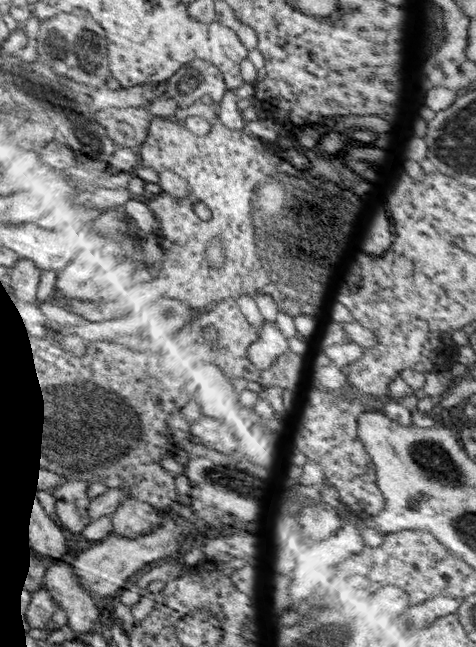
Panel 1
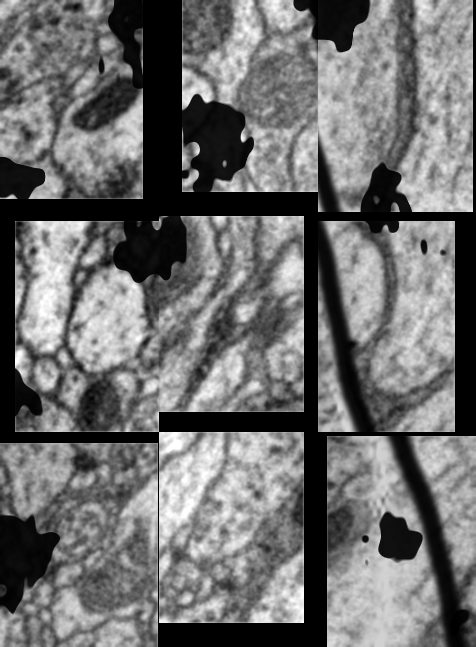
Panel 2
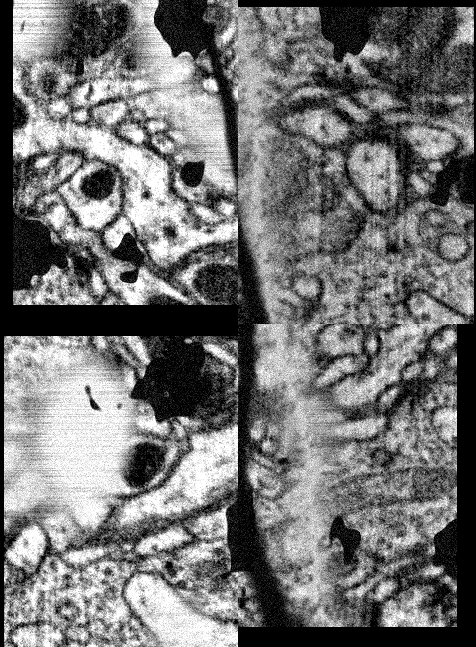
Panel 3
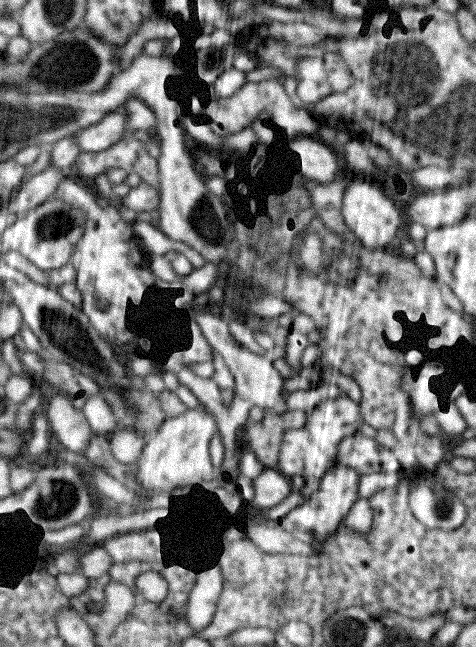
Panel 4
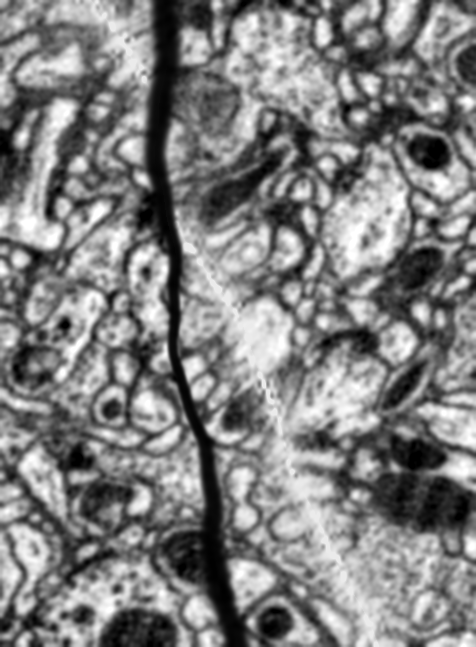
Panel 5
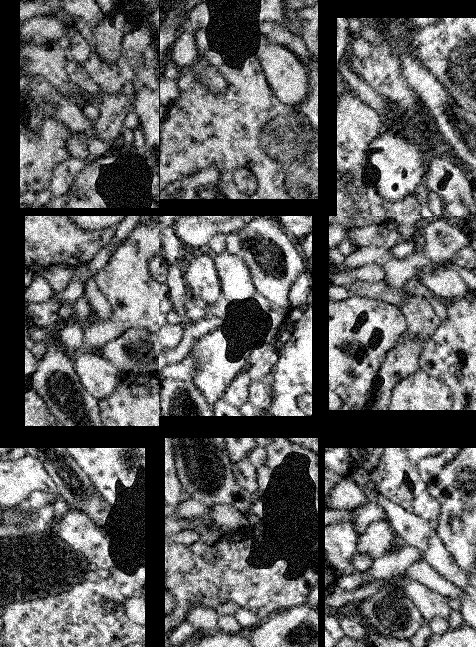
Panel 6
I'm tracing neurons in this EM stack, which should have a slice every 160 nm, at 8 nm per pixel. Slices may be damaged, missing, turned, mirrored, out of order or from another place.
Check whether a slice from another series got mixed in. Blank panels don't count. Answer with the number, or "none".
2

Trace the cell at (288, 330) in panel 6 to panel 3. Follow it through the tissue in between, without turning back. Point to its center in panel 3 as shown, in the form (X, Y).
(342, 338)

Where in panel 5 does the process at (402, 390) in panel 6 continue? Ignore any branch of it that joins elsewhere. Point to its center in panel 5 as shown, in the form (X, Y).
(93, 373)

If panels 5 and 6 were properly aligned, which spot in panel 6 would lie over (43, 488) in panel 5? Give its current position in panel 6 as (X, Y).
(447, 602)

